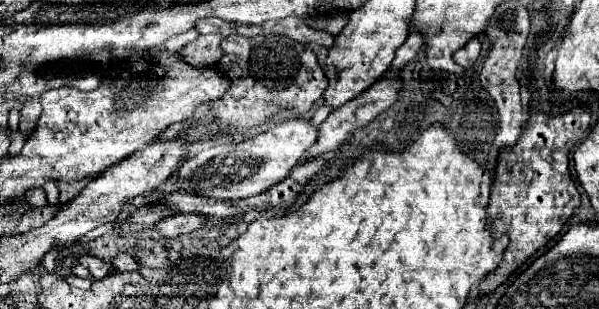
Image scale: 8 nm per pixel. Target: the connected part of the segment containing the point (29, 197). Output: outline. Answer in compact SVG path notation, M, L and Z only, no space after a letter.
M30 190L30 192L26 194L26 202L28 202L32 208L46 206L46 194L44 194L44 190Z

